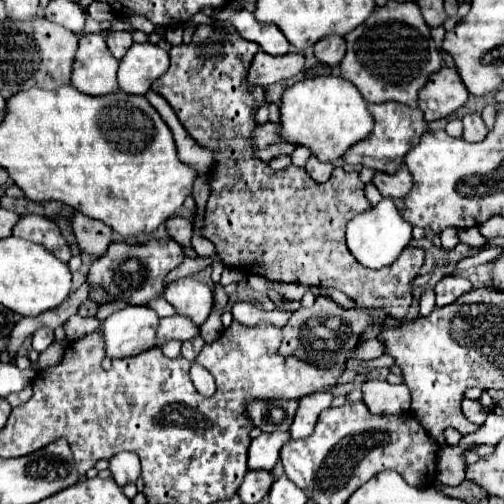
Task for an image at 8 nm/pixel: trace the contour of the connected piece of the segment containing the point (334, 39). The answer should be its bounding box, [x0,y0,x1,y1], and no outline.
[315,36,347,66]

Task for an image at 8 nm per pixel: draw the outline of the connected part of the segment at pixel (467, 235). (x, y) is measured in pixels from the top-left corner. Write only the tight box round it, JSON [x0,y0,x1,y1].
[457,228,487,248]

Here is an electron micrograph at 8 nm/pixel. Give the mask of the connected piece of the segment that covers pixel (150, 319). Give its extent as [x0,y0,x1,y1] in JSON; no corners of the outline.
[97,306,159,358]

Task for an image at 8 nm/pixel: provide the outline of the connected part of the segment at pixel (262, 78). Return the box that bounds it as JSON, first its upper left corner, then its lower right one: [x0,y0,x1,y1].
[249,52,303,86]

